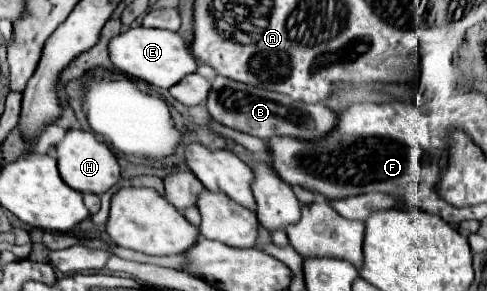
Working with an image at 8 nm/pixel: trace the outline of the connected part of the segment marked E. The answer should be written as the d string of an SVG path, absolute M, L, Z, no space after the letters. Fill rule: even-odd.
M127 28L125 32L113 36L109 40L109 58L121 72L159 88L171 88L197 68L197 60L177 32L153 28Z

